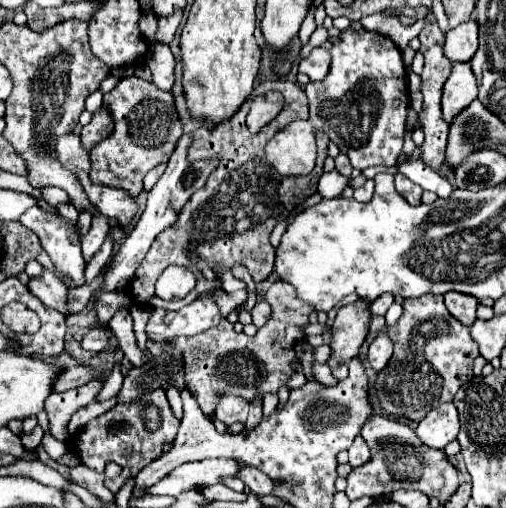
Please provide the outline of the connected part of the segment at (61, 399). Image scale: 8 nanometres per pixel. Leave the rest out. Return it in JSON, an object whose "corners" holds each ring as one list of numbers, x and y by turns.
{"corners":[[90,381,88,385,64,391,64,393,52,393,46,403,46,413,50,419,50,432,59,441,69,438,68,423,74,411,82,409,86,403,96,401,98,393,102,389,102,381]]}

